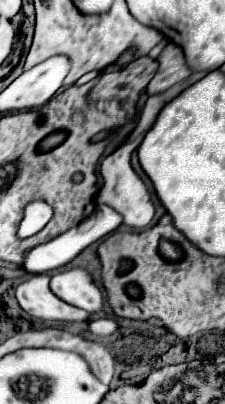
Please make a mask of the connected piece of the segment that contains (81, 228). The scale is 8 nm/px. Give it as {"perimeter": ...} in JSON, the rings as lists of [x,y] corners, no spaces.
{"perimeter":[[[99,205],[97,211],[95,211],[89,219],[85,219],[83,223],[79,223],[77,227],[73,227],[73,229],[69,229],[67,233],[63,233],[63,235],[51,239],[49,243],[43,243],[43,245],[33,247],[33,249],[27,253],[27,259],[25,259],[23,267],[25,267],[25,271],[31,273],[31,275],[41,275],[41,273],[47,273],[47,271],[55,271],[55,269],[67,265],[69,261],[73,261],[83,249],[87,249],[87,247],[93,245],[95,241],[99,241],[99,239],[107,237],[109,233],[113,233],[115,229],[119,229],[121,225],[123,225],[123,217],[121,217],[117,211],[113,211],[113,209],[107,207],[107,205]]]}

